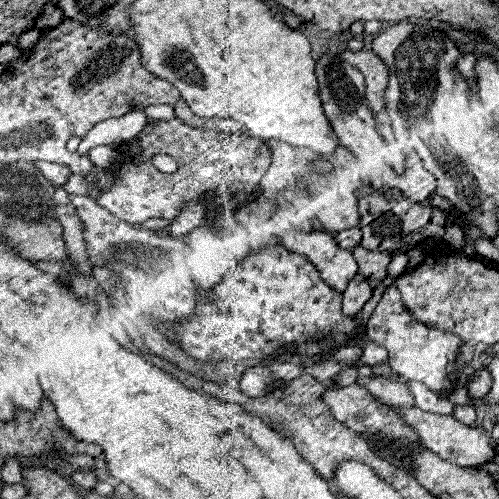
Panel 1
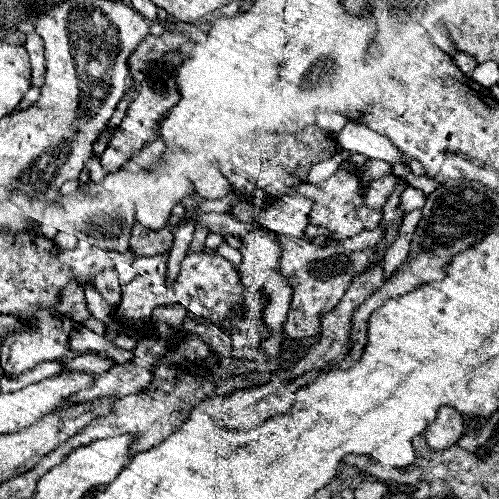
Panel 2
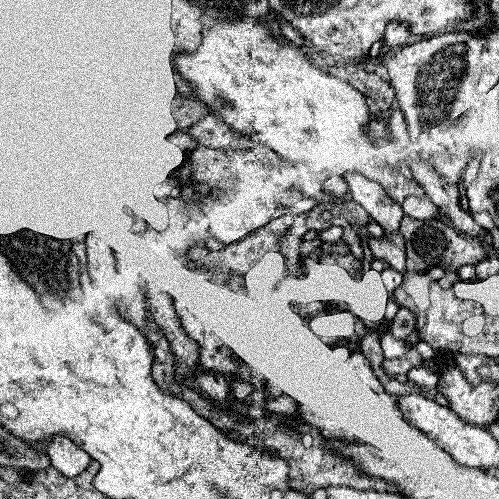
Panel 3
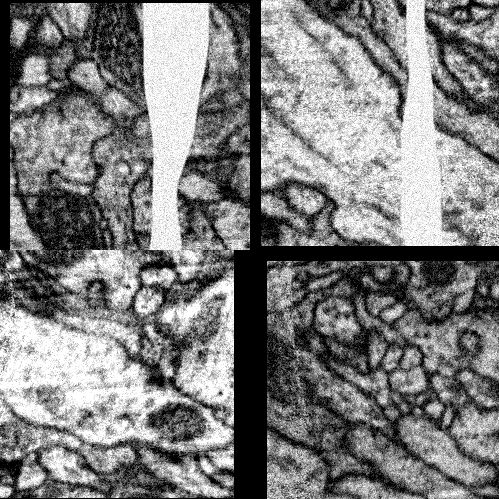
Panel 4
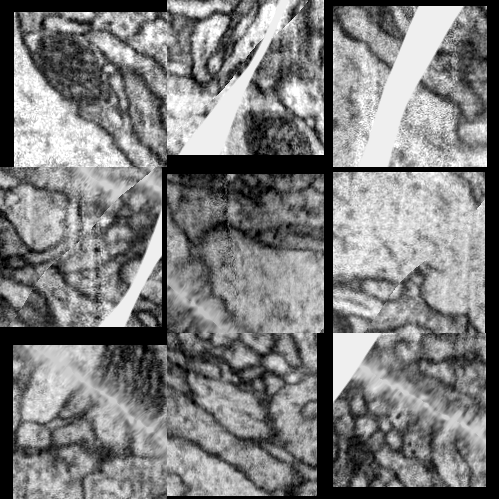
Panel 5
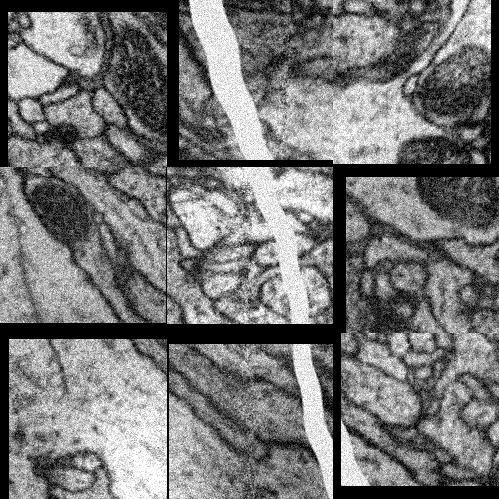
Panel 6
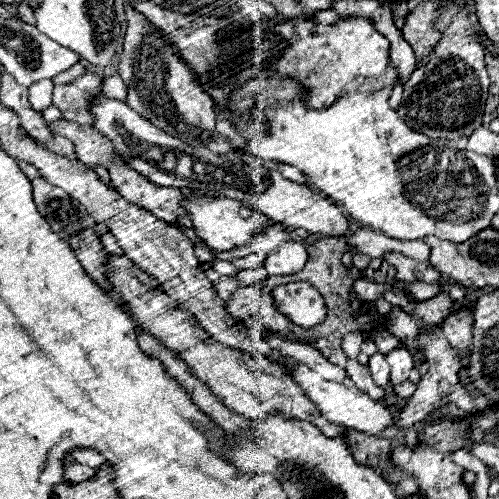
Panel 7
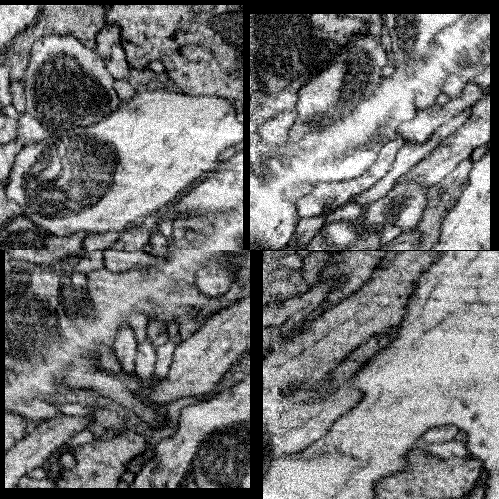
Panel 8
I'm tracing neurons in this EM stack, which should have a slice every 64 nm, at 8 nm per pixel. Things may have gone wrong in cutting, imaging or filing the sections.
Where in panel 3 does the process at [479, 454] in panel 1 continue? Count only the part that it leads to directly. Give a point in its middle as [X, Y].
[476, 448]

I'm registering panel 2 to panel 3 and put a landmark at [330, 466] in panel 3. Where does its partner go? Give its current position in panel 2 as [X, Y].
[152, 408]

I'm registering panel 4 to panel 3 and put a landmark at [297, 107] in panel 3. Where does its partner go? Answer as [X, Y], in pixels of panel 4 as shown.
[46, 365]

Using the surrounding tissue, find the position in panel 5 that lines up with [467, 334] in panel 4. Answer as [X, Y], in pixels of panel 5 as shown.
[454, 461]

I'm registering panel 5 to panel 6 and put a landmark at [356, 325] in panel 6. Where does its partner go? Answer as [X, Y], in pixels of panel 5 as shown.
[349, 457]

